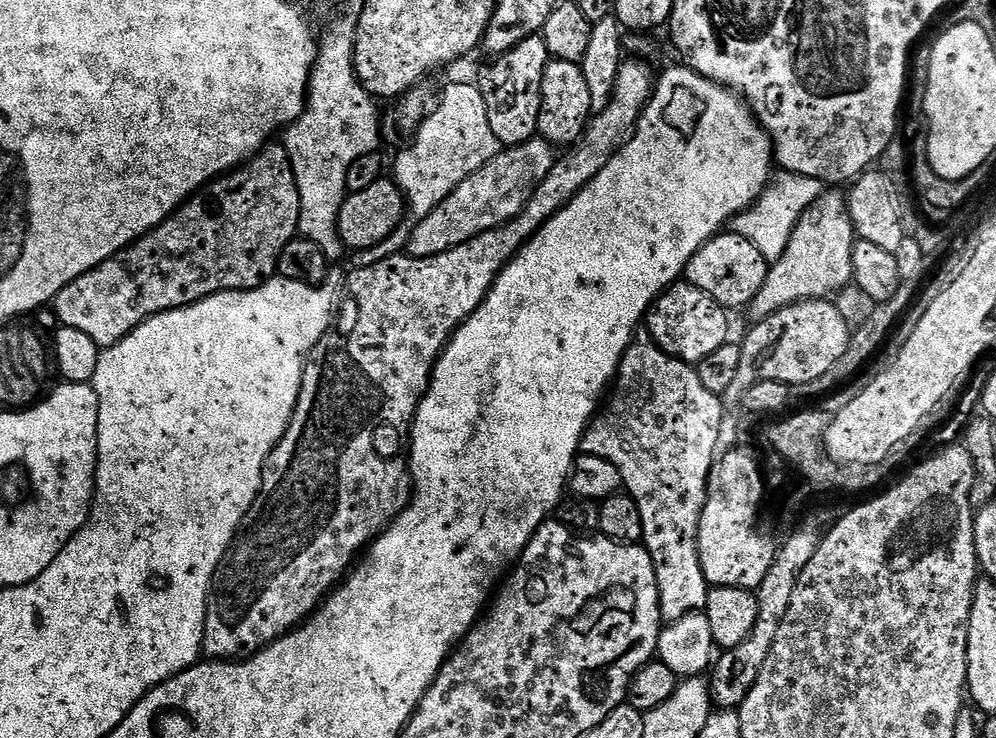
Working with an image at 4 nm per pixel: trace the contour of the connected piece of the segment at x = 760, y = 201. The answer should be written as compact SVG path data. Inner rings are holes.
M803 174L783 175L778 177L777 180L775 177L765 187L763 194L753 202L751 208L748 208L744 212L739 212L730 221L731 231L742 234L742 238L750 238L750 242L754 242L754 246L758 246L758 250L762 250L762 258L766 258L770 262L782 258L782 250L786 250L786 246L790 242L790 236L794 234L794 226L798 222L798 218L802 218L804 211L826 191L825 185L821 181L809 176Z

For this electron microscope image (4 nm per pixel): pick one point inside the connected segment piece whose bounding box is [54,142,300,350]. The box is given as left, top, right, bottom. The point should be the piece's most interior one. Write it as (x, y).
(229, 237)

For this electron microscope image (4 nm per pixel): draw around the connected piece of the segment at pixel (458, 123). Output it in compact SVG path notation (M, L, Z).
M475 83L446 85L440 105L429 111L409 140L412 141L396 156L394 179L413 221L426 218L457 186L482 170L502 150L494 130L490 130L486 98L482 98L482 90Z

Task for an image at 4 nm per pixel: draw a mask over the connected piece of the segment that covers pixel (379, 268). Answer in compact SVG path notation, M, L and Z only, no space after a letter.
M644 58L625 59L618 70L618 82L614 82L614 94L610 98L606 110L595 113L589 119L584 135L580 137L578 143L575 146L569 147L565 151L568 152L565 156L557 159L556 163L552 165L550 174L546 174L543 182L533 188L532 197L528 199L528 205L513 220L508 221L507 224L500 228L486 230L482 234L470 238L470 242L462 242L458 246L451 248L449 252L443 252L437 256L417 258L407 254L397 254L386 258L382 262L378 262L374 266L366 266L365 268L353 267L351 269L352 273L348 276L349 300L344 304L344 325L340 329L337 327L335 330L328 331L320 339L318 346L314 346L314 350L309 354L308 361L304 367L302 390L300 391L300 397L296 403L296 409L292 415L290 426L286 430L284 437L278 441L274 446L274 450L268 455L268 461L262 474L260 493L257 494L256 500L250 506L246 518L240 523L240 528L228 548L228 553L223 556L220 564L216 567L216 573L212 579L212 587L208 593L208 617L204 623L206 631L202 652L205 657L225 662L235 661L245 654L260 651L267 644L273 644L280 637L291 632L293 628L303 624L324 603L329 593L341 583L342 577L353 567L357 557L396 519L406 500L406 492L404 496L404 492L400 487L404 484L404 476L406 480L410 472L412 423L416 420L416 411L422 402L422 398L428 392L428 385L432 383L432 372L436 369L436 361L444 353L444 347L448 345L452 335L456 333L456 329L461 328L472 317L474 310L478 310L478 306L482 306L482 302L488 296L488 292L492 288L494 281L498 278L498 274L512 261L517 250L554 213L565 208L599 172L606 170L606 166L613 154L624 145L625 140L633 135L634 129L636 129L640 121L640 116L643 114L644 108L652 96L654 87L654 72L652 76L652 68L647 64L648 62Z

